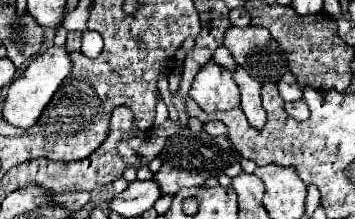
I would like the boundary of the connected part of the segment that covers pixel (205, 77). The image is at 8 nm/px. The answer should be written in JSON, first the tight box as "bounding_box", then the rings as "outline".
{"bounding_box":[189,61,241,113],"outline":[[[209,61],[195,77],[193,87],[189,89],[189,97],[205,111],[205,113],[213,113],[213,111],[229,111],[239,107],[241,97],[239,97],[239,87],[233,79],[233,75]]]}

